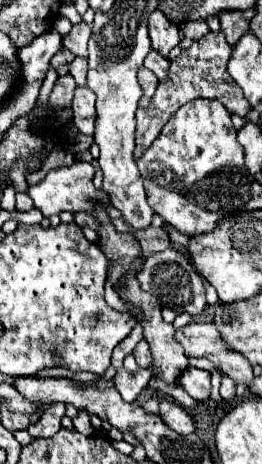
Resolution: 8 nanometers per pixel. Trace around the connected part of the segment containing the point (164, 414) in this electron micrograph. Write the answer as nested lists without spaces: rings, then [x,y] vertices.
[[[163,399],[161,405],[159,405],[159,417],[163,419],[163,423],[169,429],[173,429],[179,435],[189,435],[189,433],[195,431],[191,415],[181,405],[177,405],[175,401]]]

